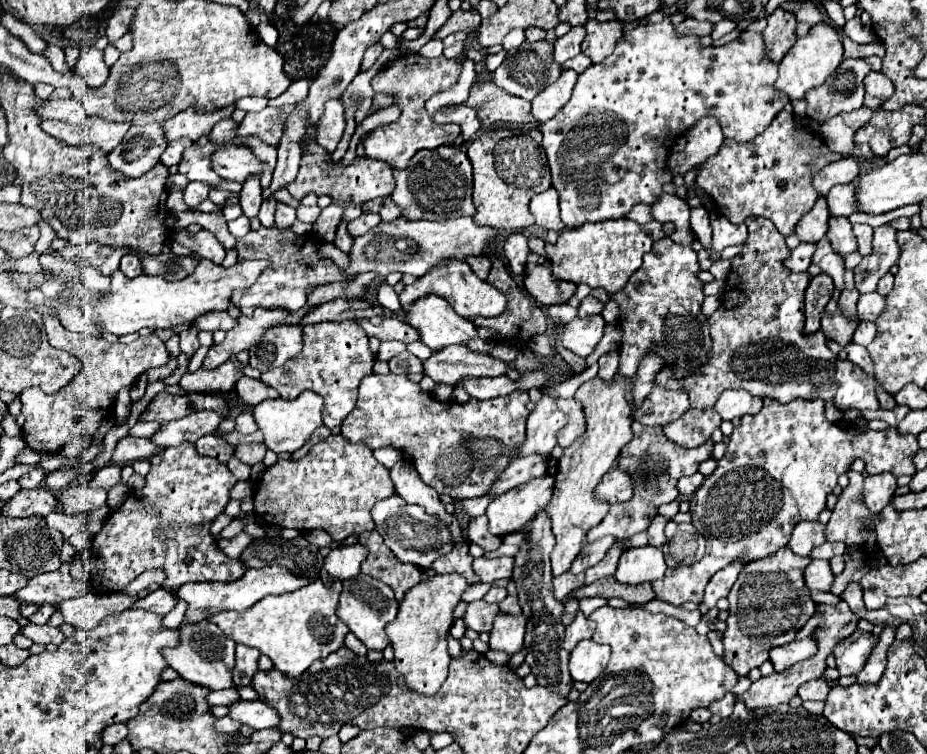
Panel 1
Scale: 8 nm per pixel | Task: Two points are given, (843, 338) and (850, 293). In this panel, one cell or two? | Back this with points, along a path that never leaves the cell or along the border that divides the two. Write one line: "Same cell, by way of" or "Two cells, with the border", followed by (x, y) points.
Two cells, with the border (838, 301), (838, 307), (839, 310), (842, 312), (842, 315), (845, 316), (845, 318), (852, 320), (853, 322), (858, 321)

